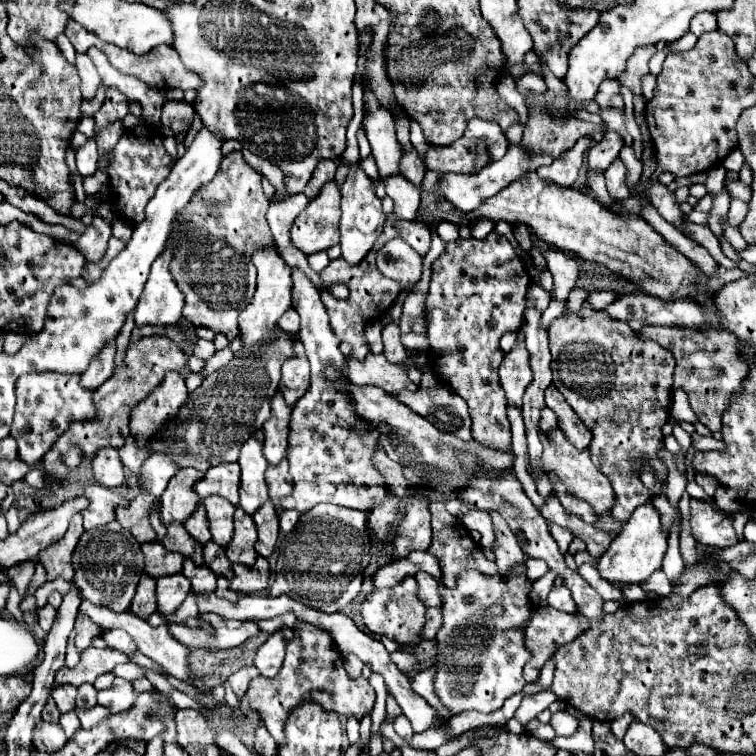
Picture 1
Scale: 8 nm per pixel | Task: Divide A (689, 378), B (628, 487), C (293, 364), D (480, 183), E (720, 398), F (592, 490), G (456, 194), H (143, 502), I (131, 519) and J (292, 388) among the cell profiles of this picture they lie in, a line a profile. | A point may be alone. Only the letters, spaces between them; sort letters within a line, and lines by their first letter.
A E
B
C J
D G
F
H I

